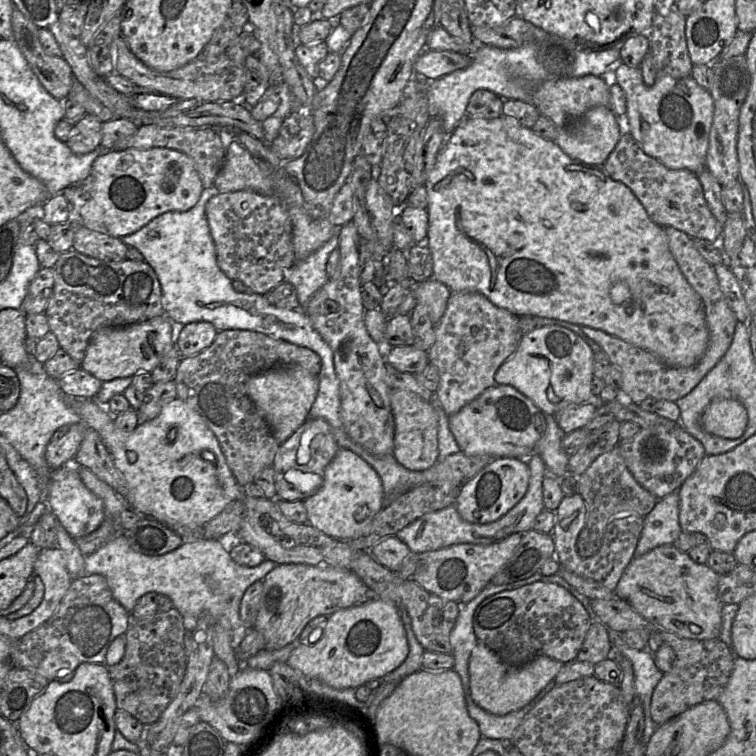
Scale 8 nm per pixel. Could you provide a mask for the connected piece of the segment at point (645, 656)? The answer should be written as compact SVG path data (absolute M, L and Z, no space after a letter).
M610 630L610 641L613 653L616 652L628 658L633 666L635 675L635 692L644 708L644 732L642 743L647 745L658 725L653 721L650 713L652 694L664 673L661 672L655 662L654 656L648 650L636 650L630 648L623 640L622 633Z

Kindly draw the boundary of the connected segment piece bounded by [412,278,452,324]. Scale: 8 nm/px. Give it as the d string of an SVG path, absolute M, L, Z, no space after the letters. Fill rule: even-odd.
M434 278L417 283L412 289L417 304L427 306L431 320L437 324L445 313L451 290Z

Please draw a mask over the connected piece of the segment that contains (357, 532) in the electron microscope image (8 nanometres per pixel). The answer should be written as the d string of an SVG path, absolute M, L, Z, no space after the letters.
M340 448L324 471L320 488L304 499L309 525L341 541L369 533L369 524L384 507L384 488L377 472L354 452Z

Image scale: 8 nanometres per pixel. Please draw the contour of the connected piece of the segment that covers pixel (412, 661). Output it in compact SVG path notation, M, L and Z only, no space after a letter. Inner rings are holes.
M399 610L401 620L405 629L409 652L404 662L392 672L383 677L384 682L400 683L407 676L422 669L422 656L425 652L422 645L417 641L411 625L411 619L406 611Z

